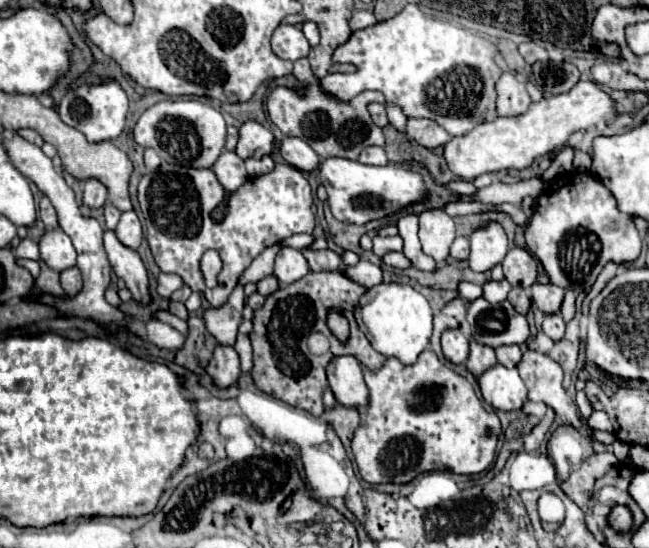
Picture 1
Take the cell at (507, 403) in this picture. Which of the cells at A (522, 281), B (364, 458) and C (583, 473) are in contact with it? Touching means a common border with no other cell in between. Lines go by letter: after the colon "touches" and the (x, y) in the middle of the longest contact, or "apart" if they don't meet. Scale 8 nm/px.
A: apart
B: touches (488, 406)
C: apart

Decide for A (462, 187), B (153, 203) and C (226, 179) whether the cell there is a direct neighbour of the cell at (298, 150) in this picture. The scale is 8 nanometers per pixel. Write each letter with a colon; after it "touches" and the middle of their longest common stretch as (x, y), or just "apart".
A: apart
B: touches (296, 168)
C: apart

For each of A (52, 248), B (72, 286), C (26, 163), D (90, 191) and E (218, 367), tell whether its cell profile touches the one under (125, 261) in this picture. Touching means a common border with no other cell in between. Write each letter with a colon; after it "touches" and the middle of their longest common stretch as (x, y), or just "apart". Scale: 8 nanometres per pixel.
A: apart
B: apart
C: touches (106, 251)
D: apart
E: apart

